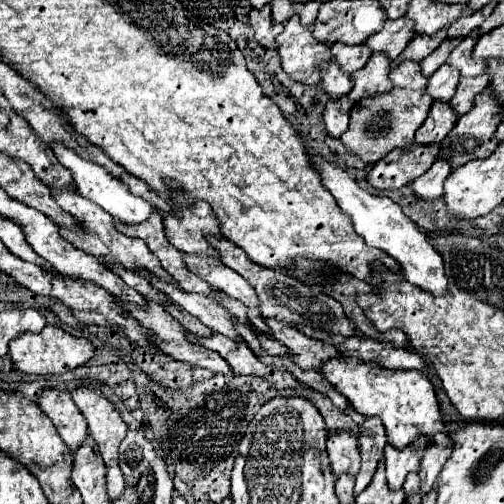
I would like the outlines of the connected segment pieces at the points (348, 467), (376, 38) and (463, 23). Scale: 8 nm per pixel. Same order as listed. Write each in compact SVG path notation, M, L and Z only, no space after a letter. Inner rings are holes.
M336 433L328 437L328 457L332 473L336 477L350 475L356 477L360 471L360 453L358 439L350 433Z
M400 17L396 21L386 21L378 33L370 35L364 41L364 45L370 47L372 51L386 53L388 59L396 59L408 45L408 41L414 37L412 27L414 23L408 21L406 17Z
M488 3L486 7L482 7L480 11L472 13L470 17L460 17L460 19L456 19L456 21L448 27L448 39L450 39L450 37L452 37L452 39L462 39L462 37L466 37L472 29L480 27L480 23L492 13L494 7L496 7L496 3Z

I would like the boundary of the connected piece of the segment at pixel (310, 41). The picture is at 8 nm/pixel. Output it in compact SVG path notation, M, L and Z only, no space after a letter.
M298 17L284 23L284 31L276 43L284 73L302 85L316 85L320 81L320 69L332 59L330 47L318 43L310 27L302 27Z

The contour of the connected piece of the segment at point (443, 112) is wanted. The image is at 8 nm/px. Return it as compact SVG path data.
M434 101L426 121L416 131L416 143L420 143L420 145L440 143L448 135L448 131L454 127L456 119L458 119L458 115L450 109L448 103Z

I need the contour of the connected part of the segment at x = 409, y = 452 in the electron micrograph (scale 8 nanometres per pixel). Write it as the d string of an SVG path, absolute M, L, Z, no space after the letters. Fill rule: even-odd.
M424 437L416 439L406 449L396 449L392 445L386 445L384 459L386 459L386 481L390 491L398 491L408 473L420 471L420 461L426 447L428 447L428 441Z

